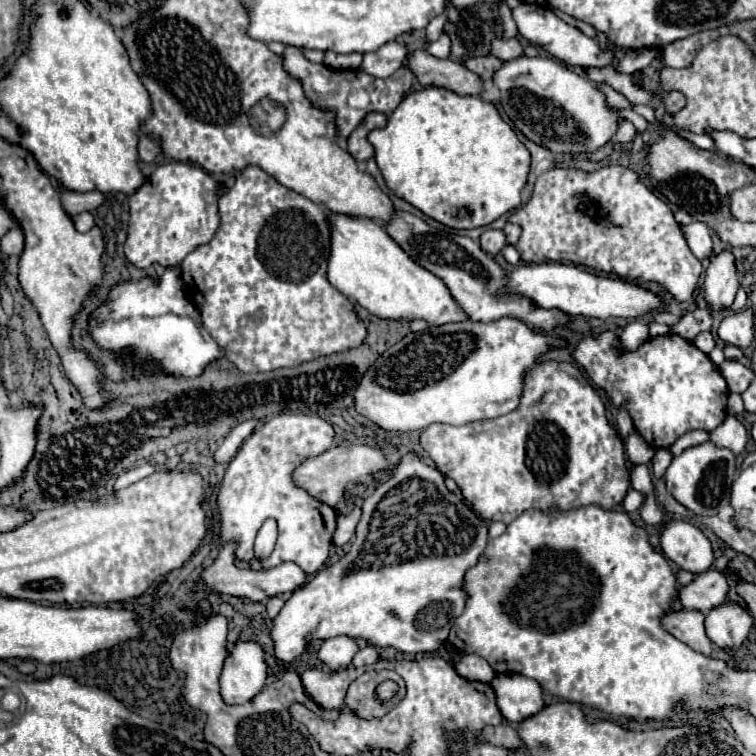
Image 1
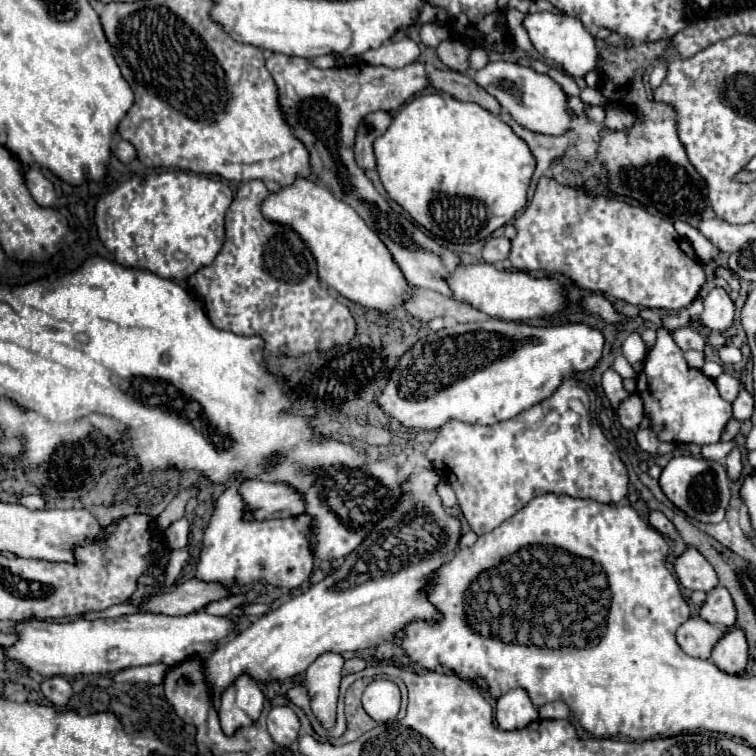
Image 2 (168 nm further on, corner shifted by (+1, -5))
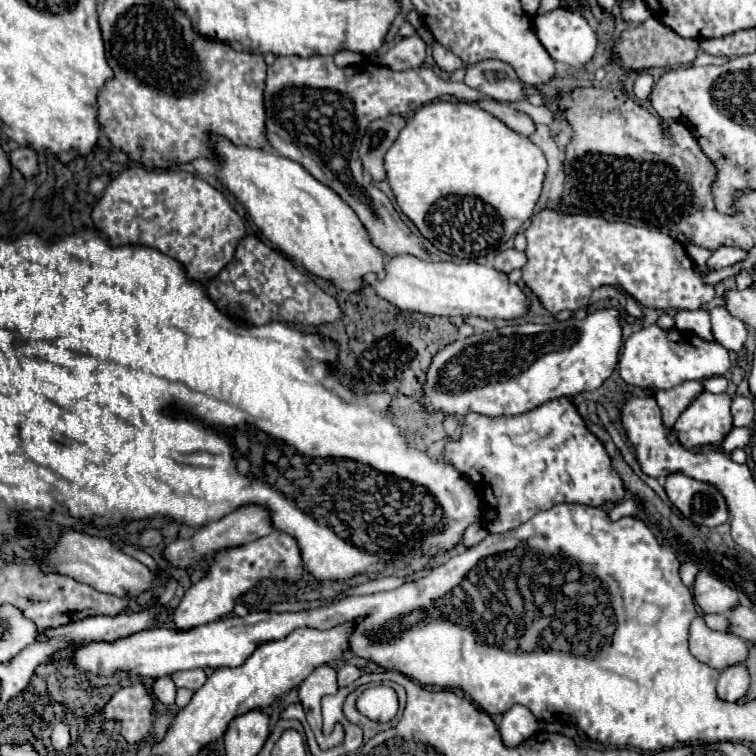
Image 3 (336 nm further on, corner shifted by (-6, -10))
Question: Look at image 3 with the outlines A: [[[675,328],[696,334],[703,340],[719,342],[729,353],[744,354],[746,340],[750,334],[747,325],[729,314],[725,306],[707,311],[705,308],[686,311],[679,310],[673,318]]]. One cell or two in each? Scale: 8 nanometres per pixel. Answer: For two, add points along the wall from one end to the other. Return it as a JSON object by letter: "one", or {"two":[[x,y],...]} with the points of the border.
{"A":{"two":[[709,311],[711,336],[714,340]]}}

